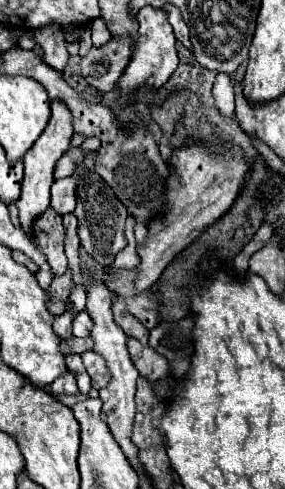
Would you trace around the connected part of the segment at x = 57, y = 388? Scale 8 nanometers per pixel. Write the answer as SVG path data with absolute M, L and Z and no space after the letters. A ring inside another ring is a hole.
M64 373L64 377L58 377L58 381L52 383L52 391L54 393L66 393L66 395L76 395L78 387L76 387L76 377L74 373Z

